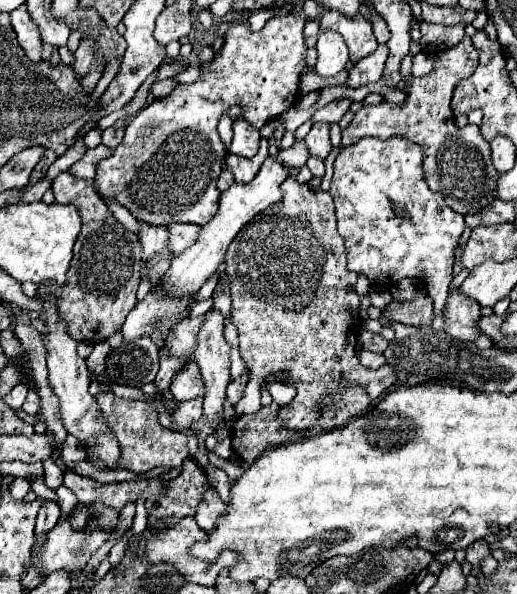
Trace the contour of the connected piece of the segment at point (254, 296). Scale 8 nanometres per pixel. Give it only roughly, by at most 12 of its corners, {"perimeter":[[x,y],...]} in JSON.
{"perimeter":[[296,178],[226,252],[232,324],[252,374],[296,388],[278,420],[396,384],[364,368],[358,276],[334,202]]}

